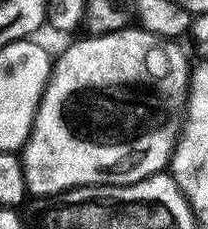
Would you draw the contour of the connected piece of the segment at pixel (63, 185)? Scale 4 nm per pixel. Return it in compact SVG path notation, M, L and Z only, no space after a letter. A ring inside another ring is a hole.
M126 27L114 33L100 35L85 35L82 41L69 45L53 62L53 72L49 74L49 82L41 96L41 102L37 108L37 114L33 120L33 130L24 149L19 156L23 175L25 176L25 188L30 194L37 197L49 197L64 195L71 189L83 189L86 185L130 185L136 181L147 179L151 175L162 172L173 160L173 148L177 146L177 138L181 136L181 127L187 120L189 107L189 83L191 78L191 61L185 58L185 53L180 49L176 40L160 37L158 34L140 27ZM152 73L165 73L165 101L149 94L149 84L152 83Z

